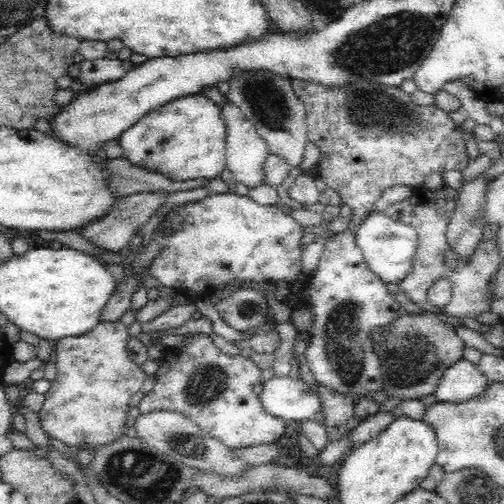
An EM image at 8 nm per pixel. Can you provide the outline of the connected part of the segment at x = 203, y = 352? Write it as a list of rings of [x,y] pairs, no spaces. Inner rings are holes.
[[[186,334],[188,346],[184,346],[184,352],[166,354],[164,360],[158,364],[156,372],[156,384],[152,392],[144,395],[138,408],[142,415],[156,411],[173,411],[182,414],[192,420],[200,430],[217,438],[230,448],[248,448],[259,444],[275,443],[286,430],[286,423],[280,418],[271,416],[263,408],[260,401],[263,382],[260,379],[261,370],[258,365],[242,355],[229,356],[220,352],[214,345],[211,336],[204,334]]]

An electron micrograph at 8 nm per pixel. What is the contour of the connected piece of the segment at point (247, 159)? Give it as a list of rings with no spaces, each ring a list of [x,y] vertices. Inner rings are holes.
[[[226,100],[224,104],[220,104],[220,112],[223,115],[224,125],[226,125],[226,150],[225,161],[226,166],[232,176],[250,188],[256,188],[265,184],[264,182],[264,160],[270,152],[266,141],[256,132],[254,125],[242,113],[241,110],[230,100]]]

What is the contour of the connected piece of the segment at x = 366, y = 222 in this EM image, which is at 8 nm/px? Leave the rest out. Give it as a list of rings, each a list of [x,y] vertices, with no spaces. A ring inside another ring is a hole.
[[[372,210],[356,227],[355,239],[357,248],[363,253],[369,270],[379,276],[382,283],[396,283],[406,278],[411,262],[417,251],[418,235],[416,229],[408,223],[396,221],[382,211]]]

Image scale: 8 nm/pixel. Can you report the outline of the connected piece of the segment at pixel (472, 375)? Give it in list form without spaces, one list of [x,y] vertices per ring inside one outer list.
[[[462,358],[441,375],[434,394],[440,402],[464,402],[482,394],[490,384],[474,363]]]

